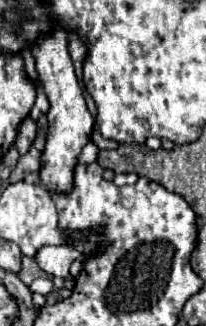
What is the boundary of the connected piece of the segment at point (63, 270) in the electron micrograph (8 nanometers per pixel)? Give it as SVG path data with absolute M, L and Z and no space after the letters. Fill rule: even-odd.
M47 246L47 248L41 248L39 256L35 256L35 260L37 260L41 270L45 270L51 276L63 278L63 280L71 278L69 276L69 266L71 266L73 260L85 262L83 254L79 250L73 250L73 248L67 248L67 246Z

